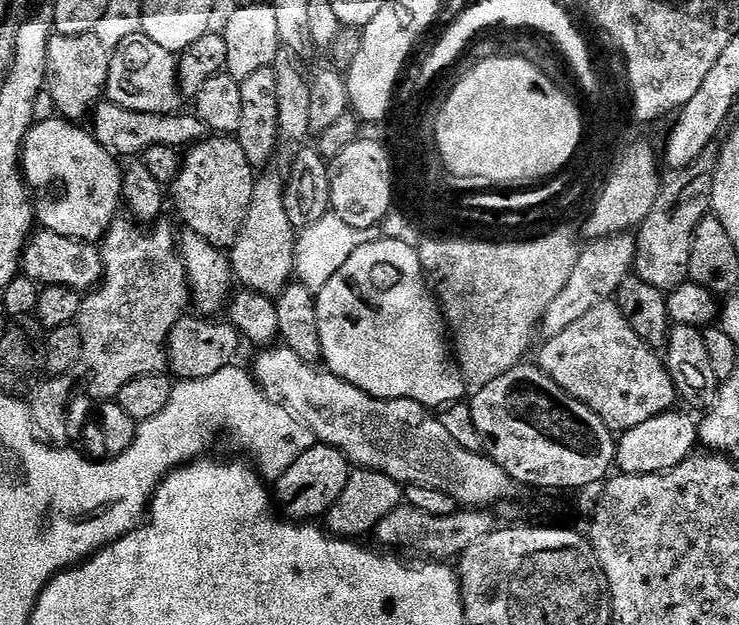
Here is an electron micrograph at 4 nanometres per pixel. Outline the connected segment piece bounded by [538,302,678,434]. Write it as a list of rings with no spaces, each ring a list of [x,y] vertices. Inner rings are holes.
[[[615,302],[594,306],[594,310],[587,312],[583,318],[578,318],[578,322],[566,326],[562,334],[547,337],[543,342],[544,349],[540,352],[540,360],[538,359],[541,370],[555,384],[562,386],[566,394],[594,410],[594,414],[598,414],[598,418],[606,422],[606,426],[613,434],[625,432],[634,426],[642,426],[642,422],[650,422],[650,418],[673,411],[677,407],[676,387],[670,378],[665,361],[661,357],[660,360],[656,357],[659,355],[652,345],[638,338],[634,330],[630,330],[630,322],[626,322],[622,310]]]

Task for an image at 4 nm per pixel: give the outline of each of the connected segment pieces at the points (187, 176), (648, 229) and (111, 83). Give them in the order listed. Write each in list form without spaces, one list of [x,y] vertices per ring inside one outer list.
[[[212,134],[183,153],[178,178],[170,185],[170,200],[176,203],[176,212],[184,219],[187,231],[216,248],[231,250],[242,222],[246,222],[256,178],[254,165],[246,158],[239,140],[228,134]]]
[[[715,151],[704,152],[690,166],[675,169],[672,177],[663,181],[654,210],[635,229],[637,277],[665,294],[673,292],[690,279],[690,250],[694,246],[694,230],[698,222],[712,212],[712,191],[718,156]]]
[[[143,32],[124,38],[120,45],[111,49],[112,61],[106,89],[107,99],[126,106],[126,110],[138,110],[146,114],[170,114],[182,108],[182,97],[176,77],[177,57],[170,50],[158,46],[154,38]]]

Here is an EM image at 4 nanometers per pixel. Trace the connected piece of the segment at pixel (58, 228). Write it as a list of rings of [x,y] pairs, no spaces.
[[[63,118],[54,120],[41,120],[33,123],[32,128],[28,131],[28,137],[24,140],[24,151],[22,153],[22,171],[24,179],[30,189],[30,195],[34,201],[34,216],[38,221],[41,229],[53,232],[54,234],[62,234],[66,238],[74,238],[76,240],[86,240],[89,242],[100,242],[103,240],[105,233],[111,226],[114,217],[117,215],[116,207],[121,207],[123,194],[123,176],[121,165],[118,163],[117,157],[108,149],[99,144],[95,135],[91,131],[85,130],[83,132],[80,126],[69,122]]]

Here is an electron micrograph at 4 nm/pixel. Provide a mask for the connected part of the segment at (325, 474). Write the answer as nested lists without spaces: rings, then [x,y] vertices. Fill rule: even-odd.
[[[319,442],[312,445],[286,474],[274,484],[274,500],[282,509],[283,515],[293,522],[316,522],[327,517],[330,506],[338,502],[342,490],[346,490],[350,461],[337,448]]]

